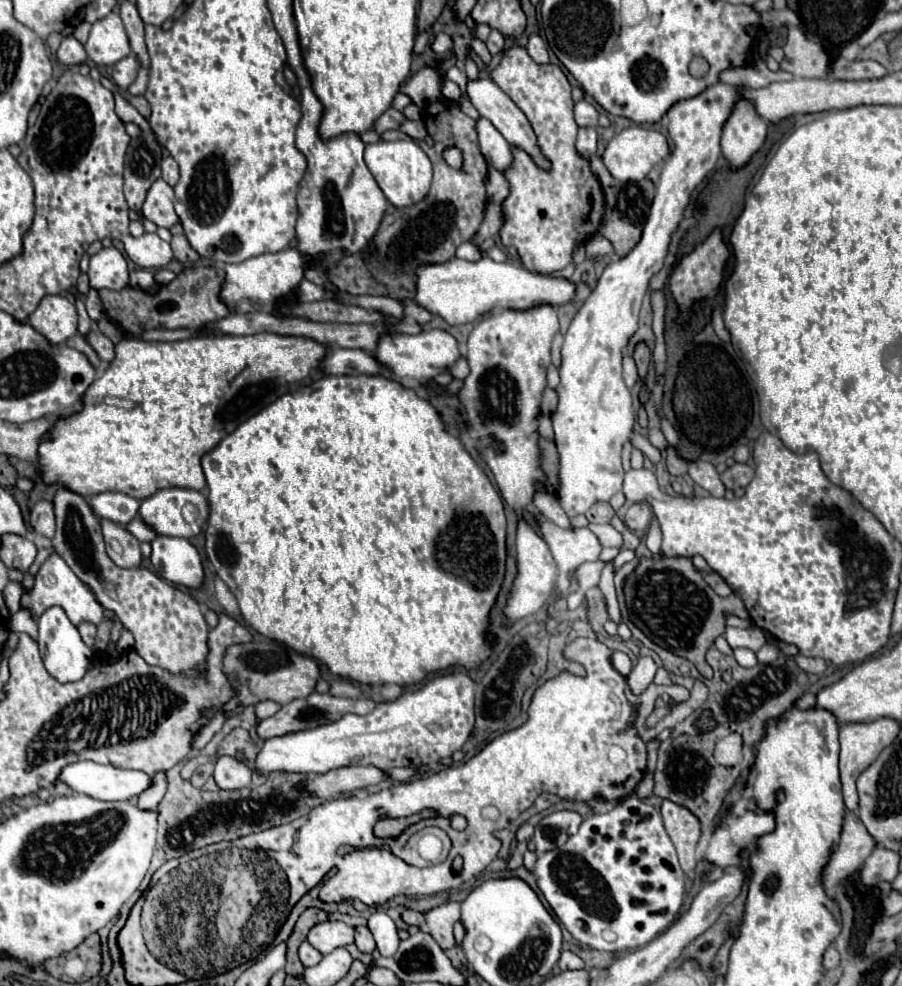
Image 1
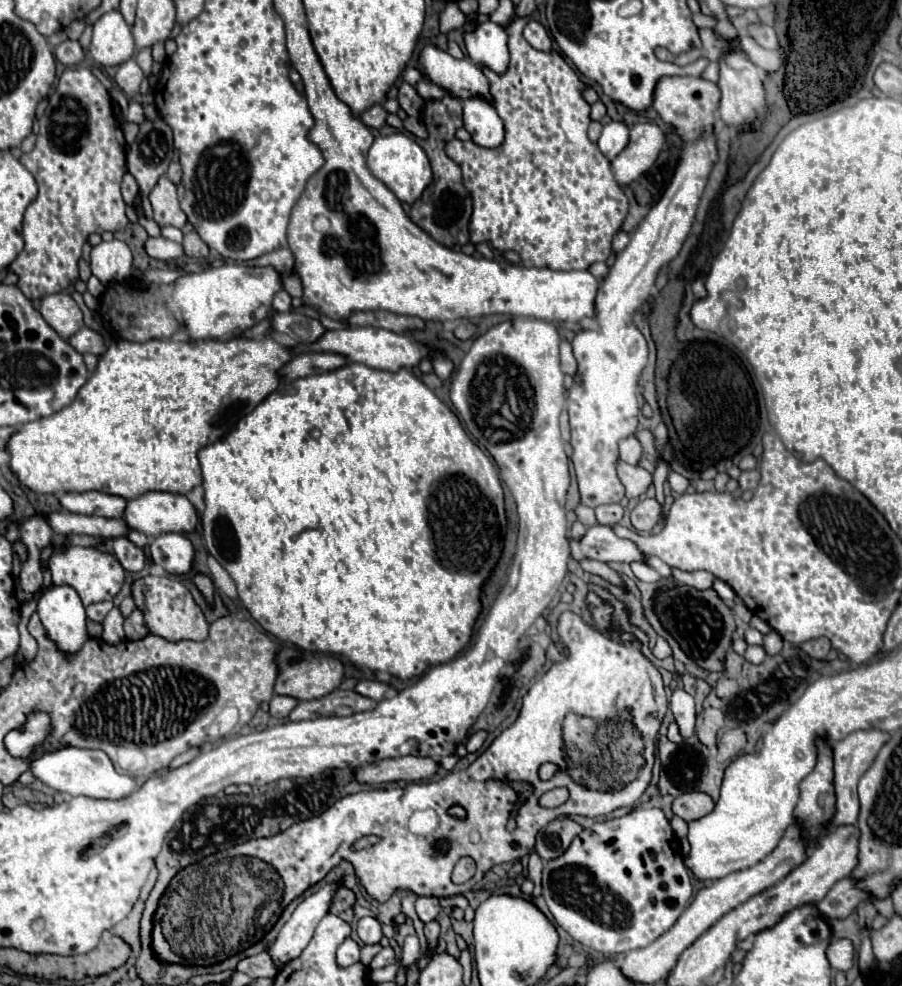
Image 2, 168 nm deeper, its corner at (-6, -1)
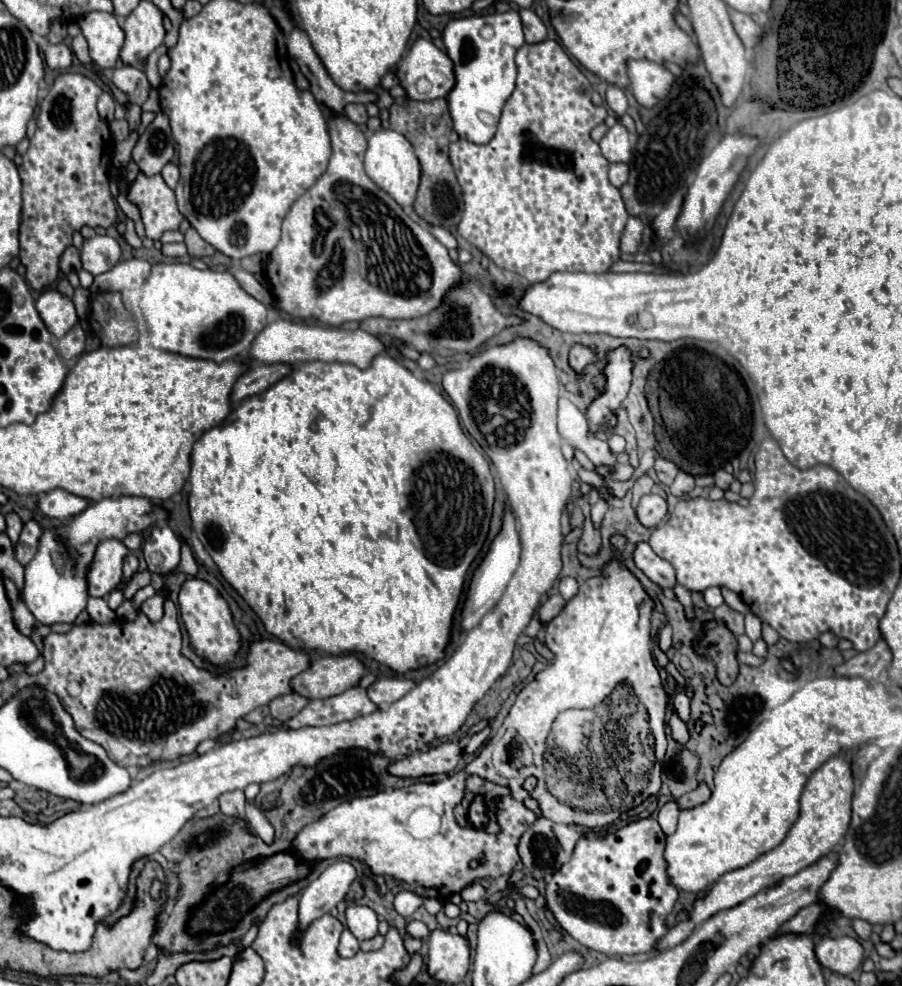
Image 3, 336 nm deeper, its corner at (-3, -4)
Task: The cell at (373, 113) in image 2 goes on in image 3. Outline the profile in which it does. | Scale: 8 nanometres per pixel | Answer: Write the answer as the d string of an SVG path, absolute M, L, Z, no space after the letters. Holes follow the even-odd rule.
M348 103L344 107L344 115L354 121L356 125L362 125L368 121L368 115L366 115L366 107L364 105L358 105L358 103Z

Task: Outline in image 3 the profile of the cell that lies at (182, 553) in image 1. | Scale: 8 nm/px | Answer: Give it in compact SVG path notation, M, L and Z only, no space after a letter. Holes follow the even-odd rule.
M158 525L152 529L142 545L148 569L158 575L172 573L180 563L180 541L168 525Z

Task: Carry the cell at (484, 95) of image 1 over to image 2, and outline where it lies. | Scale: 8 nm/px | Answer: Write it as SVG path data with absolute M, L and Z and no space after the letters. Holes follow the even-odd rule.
M427 46L423 48L419 62L423 64L425 74L431 82L451 90L461 100L467 100L471 96L483 96L483 100L493 104L489 82L485 74L475 64L471 64L471 60L455 60L447 52L435 46Z

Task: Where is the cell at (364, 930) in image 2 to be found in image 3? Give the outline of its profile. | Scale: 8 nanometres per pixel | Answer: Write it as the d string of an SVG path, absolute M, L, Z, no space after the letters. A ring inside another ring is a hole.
M348 905L346 907L346 925L356 939L372 939L378 933L378 917L374 909L366 905Z

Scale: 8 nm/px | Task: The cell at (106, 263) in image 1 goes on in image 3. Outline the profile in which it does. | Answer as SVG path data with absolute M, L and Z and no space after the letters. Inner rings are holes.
M94 235L84 239L84 247L80 251L82 267L92 275L100 275L112 269L120 261L120 255L120 245L108 235Z

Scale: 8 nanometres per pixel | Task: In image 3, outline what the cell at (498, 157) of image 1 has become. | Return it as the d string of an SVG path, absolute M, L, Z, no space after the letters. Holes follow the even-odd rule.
M506 11L452 19L442 31L442 43L446 55L454 63L456 75L456 83L446 97L454 131L470 143L484 145L494 137L504 103L514 91L514 55L524 45L520 15L516 11Z

